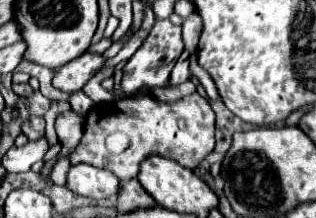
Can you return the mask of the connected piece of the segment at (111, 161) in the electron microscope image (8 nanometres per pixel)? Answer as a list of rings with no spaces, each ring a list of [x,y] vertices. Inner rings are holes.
[[[198,92],[184,96],[176,102],[162,102],[162,100],[146,94],[140,98],[126,96],[126,98],[108,102],[108,104],[96,104],[86,114],[84,136],[82,136],[80,144],[74,148],[74,152],[70,154],[70,162],[72,164],[86,162],[86,164],[94,164],[98,168],[106,168],[106,170],[114,172],[120,180],[136,178],[142,158],[146,158],[150,154],[160,154],[160,156],[178,160],[186,168],[196,168],[214,150],[214,122],[216,122],[216,116],[214,116],[214,110],[210,108],[210,102],[206,98],[202,98]]]

